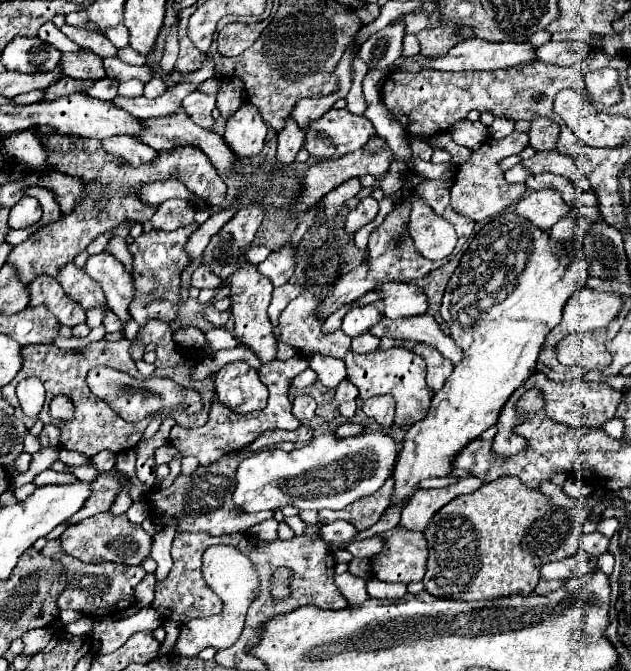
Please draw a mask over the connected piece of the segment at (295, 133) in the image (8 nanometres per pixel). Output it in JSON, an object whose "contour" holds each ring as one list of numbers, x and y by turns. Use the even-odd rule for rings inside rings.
{"contour":[[289,115,283,131,277,133,277,161,285,165,295,161,297,151,303,147,303,139,305,133,299,131,299,127,295,127,295,119,291,119]]}

